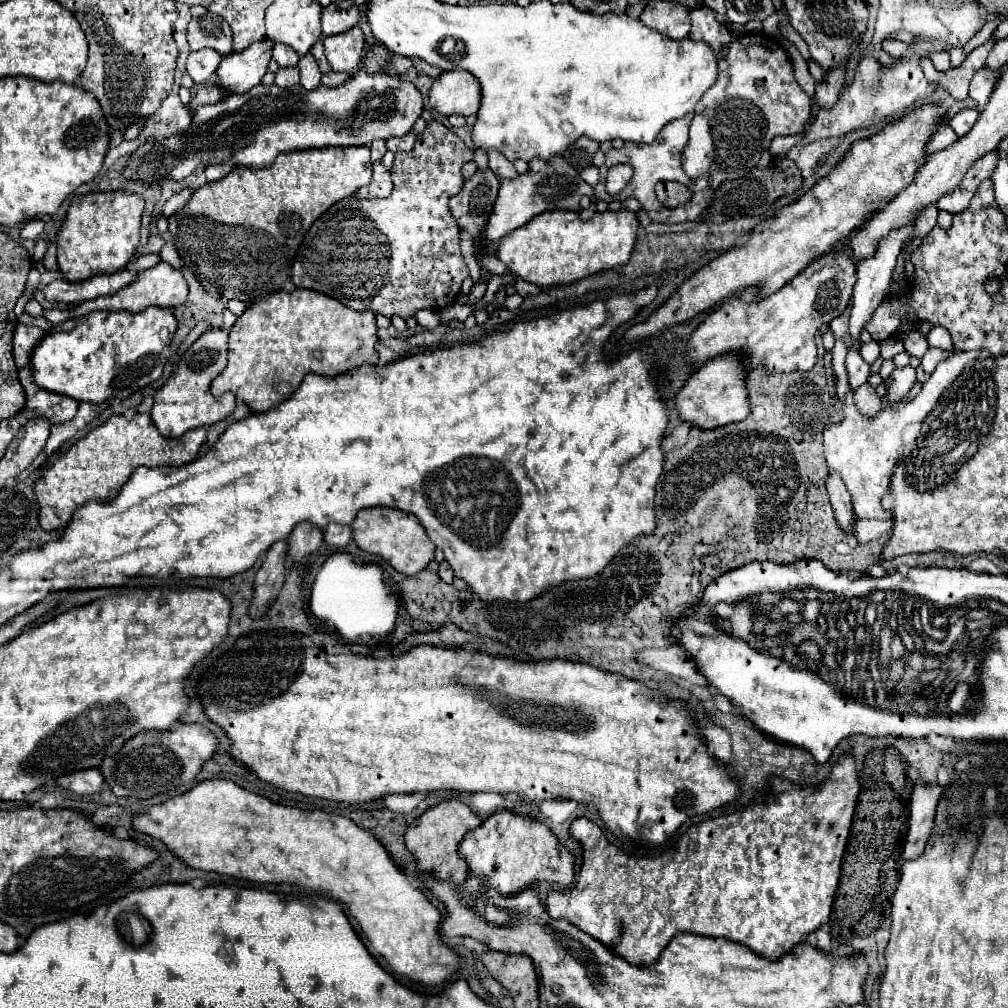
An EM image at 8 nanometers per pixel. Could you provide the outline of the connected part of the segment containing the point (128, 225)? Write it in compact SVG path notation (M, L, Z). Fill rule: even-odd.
M123 190L77 196L57 232L57 262L61 274L71 280L87 280L95 274L113 274L127 266L139 246L139 228L145 202L139 194Z

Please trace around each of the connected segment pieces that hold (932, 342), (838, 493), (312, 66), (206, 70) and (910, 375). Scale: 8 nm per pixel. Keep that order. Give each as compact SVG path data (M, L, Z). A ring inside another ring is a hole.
M935 326L927 332L927 342L931 348L941 348L941 350L953 350L953 342L951 336L943 330L943 326Z
M831 472L825 478L825 488L829 494L829 502L833 506L835 518L839 522L839 526L845 532L851 532L851 518L853 518L853 506L851 506L851 496L845 488L845 482L841 480L841 476L837 472Z
M311 52L299 60L299 72L301 72L301 84L305 90L315 90L319 86L321 72Z
M211 48L191 52L187 58L187 74L195 80L195 84L203 84L217 70L219 62L221 62L221 54L217 54Z
M895 368L887 380L887 392L909 392L915 384L915 368Z

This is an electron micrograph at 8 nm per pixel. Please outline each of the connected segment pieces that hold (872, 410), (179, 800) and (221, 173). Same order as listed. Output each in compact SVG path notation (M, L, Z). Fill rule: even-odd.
M871 384L859 386L859 390L853 392L853 398L863 416L875 416L883 408L883 400L875 394L875 388Z
M215 778L199 782L185 794L169 798L157 806L151 806L147 812L133 816L131 826L135 832L143 832L155 840L161 840L189 868L229 874L261 884L295 884L319 896L323 892L331 900L345 904L349 914L359 922L363 934L369 938L375 952L379 952L389 962L393 972L401 976L423 982L425 986L435 986L449 978L455 972L455 966L459 964L459 958L445 944L439 942L437 926L443 918L441 912L395 866L383 844L377 842L377 838L367 830L355 826L349 818L343 818L339 814L327 814L321 810L309 812L301 808L273 804L265 796L239 788L231 780Z
M219 162L219 164L209 164L207 170L205 170L205 176L207 176L207 182L215 182L215 180L221 180L225 178L231 170L235 168L233 162Z

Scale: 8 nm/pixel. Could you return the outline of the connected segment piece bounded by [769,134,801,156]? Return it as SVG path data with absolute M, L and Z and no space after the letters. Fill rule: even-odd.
M797 134L797 136L775 136L773 142L771 142L769 152L771 152L773 156L781 156L781 154L785 154L785 152L789 150L789 146L795 144L799 138L801 138L801 134Z

